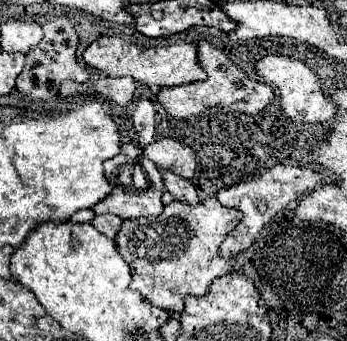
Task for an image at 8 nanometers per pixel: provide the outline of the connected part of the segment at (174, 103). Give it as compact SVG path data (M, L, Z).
M208 41L198 43L198 63L208 75L204 81L196 81L192 85L182 85L182 87L164 87L156 93L158 103L174 119L188 121L192 117L194 119L204 117L210 121L210 119L214 119L216 113L258 115L274 99L274 93L272 93L272 89L268 89L268 85L248 79L248 75L240 67L236 67L226 53L222 53L214 45L210 45Z

